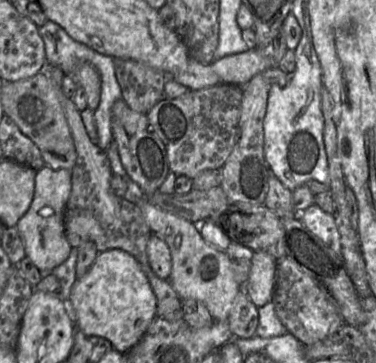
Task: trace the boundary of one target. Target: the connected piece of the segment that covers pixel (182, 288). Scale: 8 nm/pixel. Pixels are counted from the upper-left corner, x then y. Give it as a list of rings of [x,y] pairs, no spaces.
[[[146,197],[137,198],[136,205],[152,233],[169,247],[172,258],[169,281],[181,300],[199,300],[204,303],[214,320],[228,321],[234,300],[243,287],[234,278],[230,256],[223,250],[215,249],[203,239],[199,224],[157,207]]]

